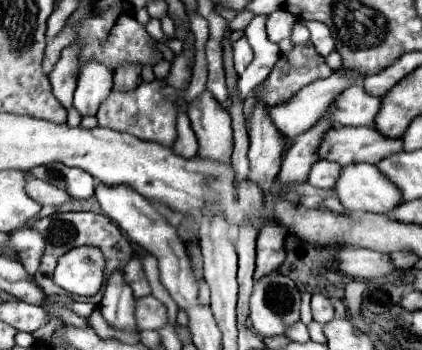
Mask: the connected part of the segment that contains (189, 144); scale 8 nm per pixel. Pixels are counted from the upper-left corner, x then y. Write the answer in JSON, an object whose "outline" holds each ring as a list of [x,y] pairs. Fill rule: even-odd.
{"outline":[[[178,110],[178,140],[174,142],[172,150],[184,158],[194,158],[198,152],[197,138],[190,130],[188,116],[182,110]]]}

